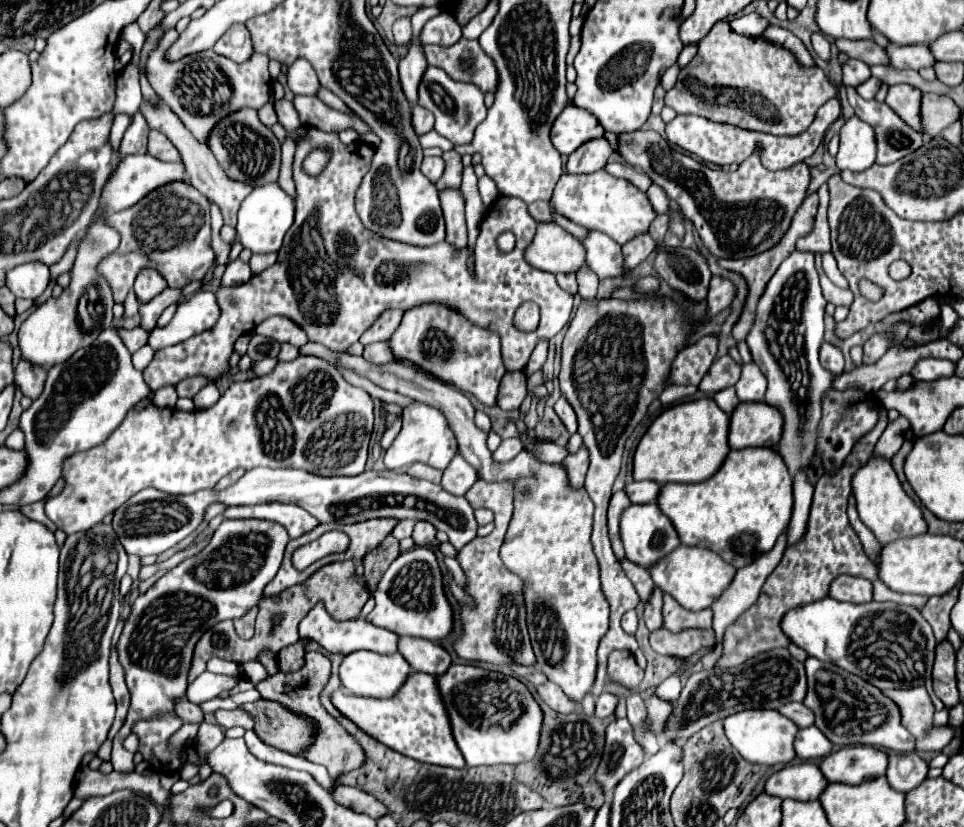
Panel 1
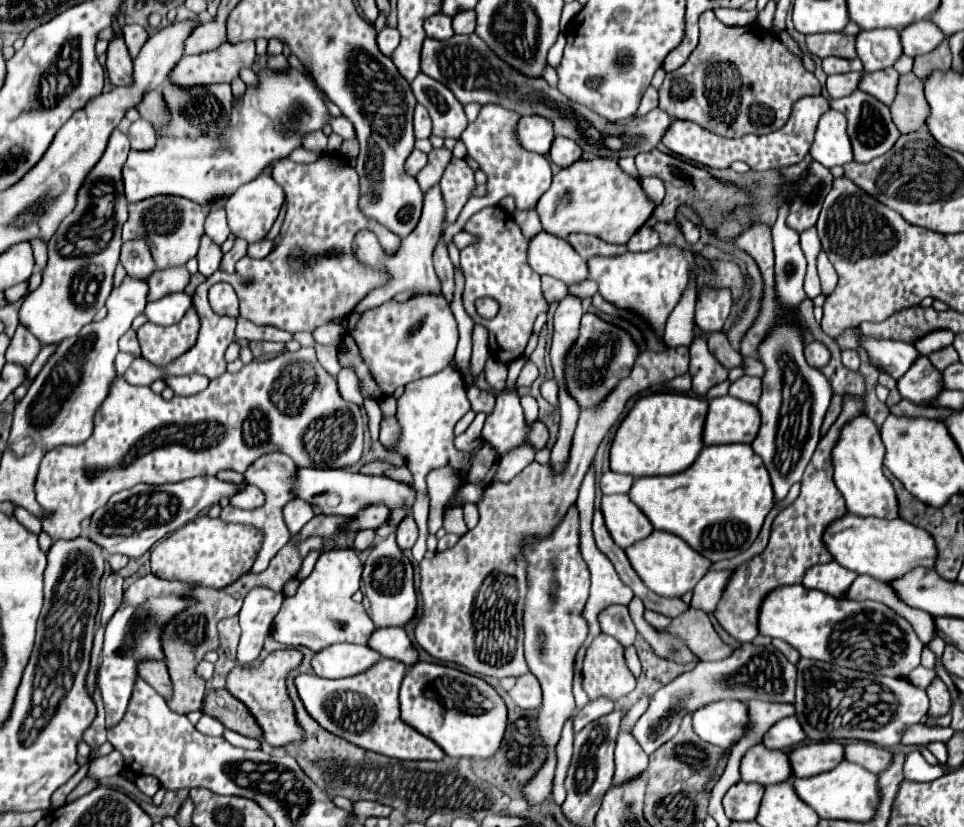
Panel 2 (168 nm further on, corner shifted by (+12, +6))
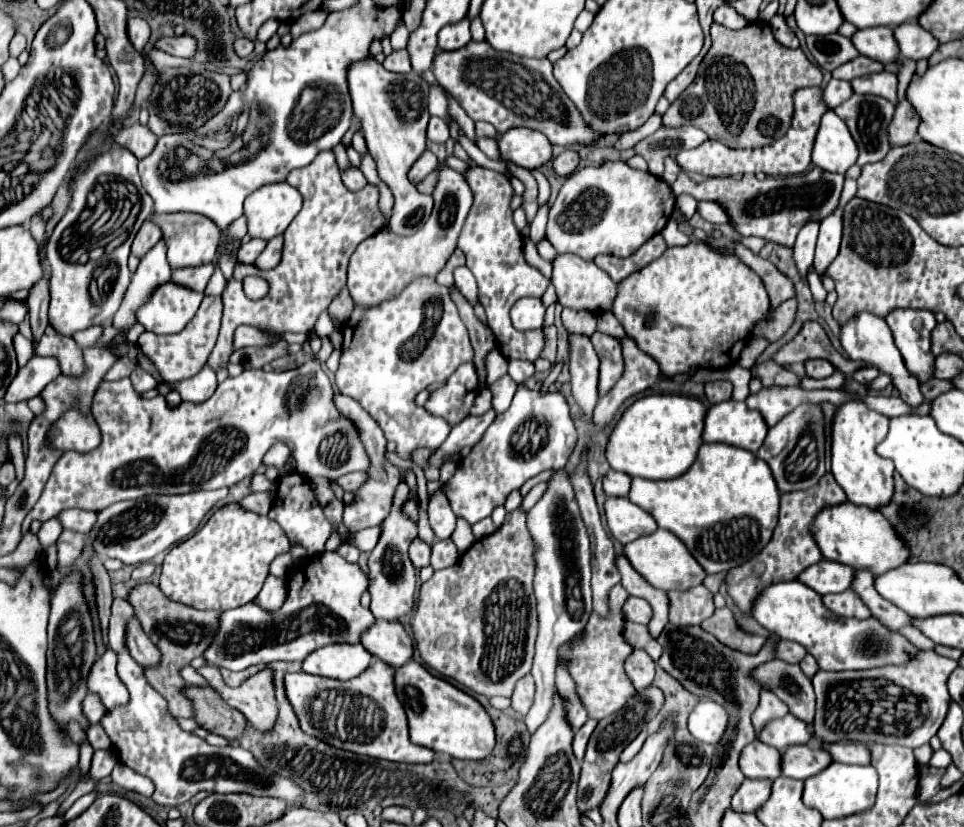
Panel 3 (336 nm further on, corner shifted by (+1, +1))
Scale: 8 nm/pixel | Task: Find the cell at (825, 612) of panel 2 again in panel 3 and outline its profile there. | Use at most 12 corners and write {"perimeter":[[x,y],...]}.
{"perimeter":[[800,581],[762,591],[754,619],[828,671],[900,667],[900,631],[832,615]]}

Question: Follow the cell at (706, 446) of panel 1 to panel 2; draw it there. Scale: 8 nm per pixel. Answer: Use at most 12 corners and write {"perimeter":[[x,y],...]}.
{"perimeter":[[639,398],[611,442],[613,472],[687,470],[707,400]]}

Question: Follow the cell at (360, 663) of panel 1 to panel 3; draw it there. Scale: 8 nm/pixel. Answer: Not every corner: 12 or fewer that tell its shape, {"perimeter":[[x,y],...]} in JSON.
{"perimeter":[[328,645],[302,661],[302,671],[348,681],[374,655],[362,645]]}

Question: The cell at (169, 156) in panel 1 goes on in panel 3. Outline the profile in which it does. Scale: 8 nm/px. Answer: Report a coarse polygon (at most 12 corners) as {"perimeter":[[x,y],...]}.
{"perimeter":[[144,125],[120,131],[116,143],[138,159],[154,151],[158,137]]}

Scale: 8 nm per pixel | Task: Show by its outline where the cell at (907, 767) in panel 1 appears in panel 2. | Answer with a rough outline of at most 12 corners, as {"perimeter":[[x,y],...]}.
{"perimeter":[[845,742],[845,760],[873,774],[889,766],[891,752],[869,742]]}

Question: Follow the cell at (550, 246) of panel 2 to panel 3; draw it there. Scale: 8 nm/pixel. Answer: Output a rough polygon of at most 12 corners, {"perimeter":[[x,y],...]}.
{"perimeter":[[556,255],[552,283],[562,307],[602,313],[614,281],[592,261]]}

